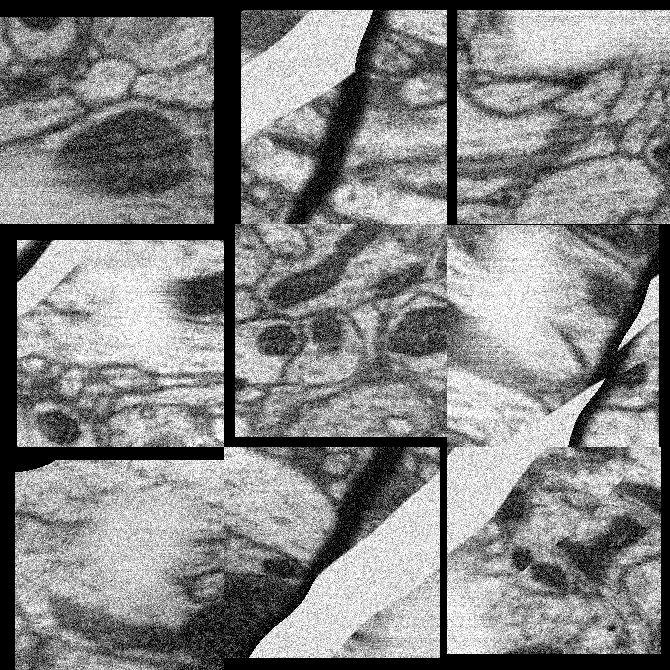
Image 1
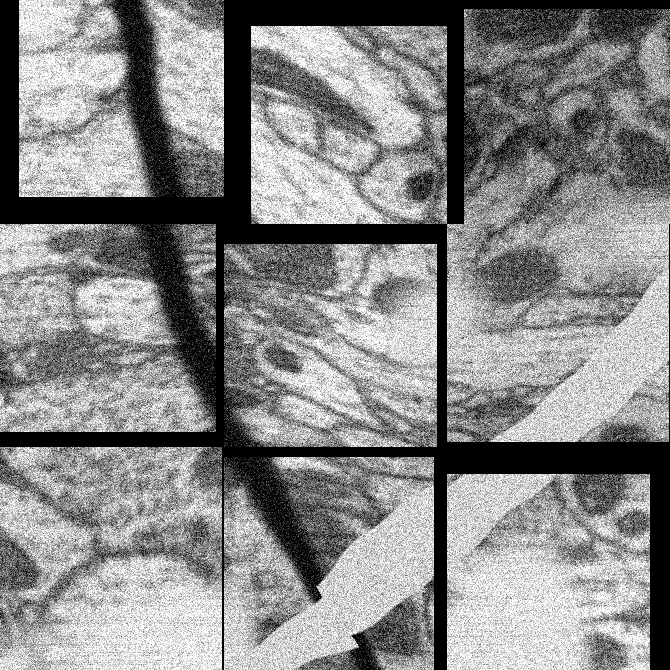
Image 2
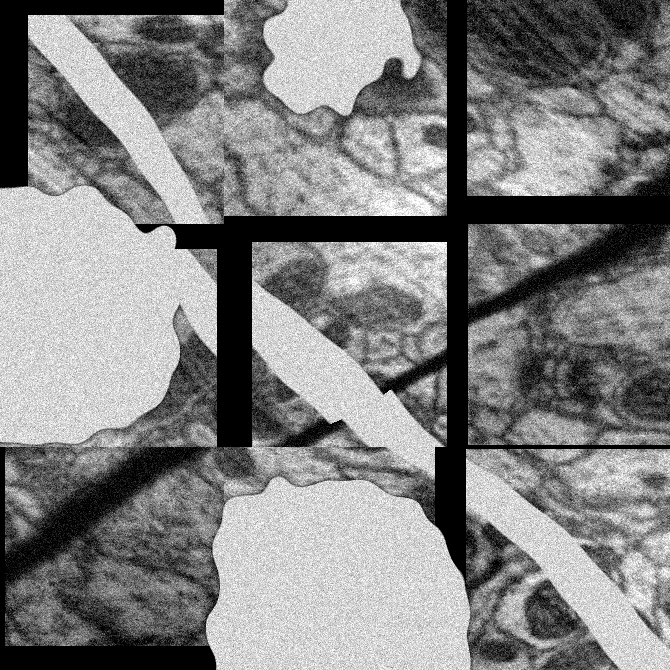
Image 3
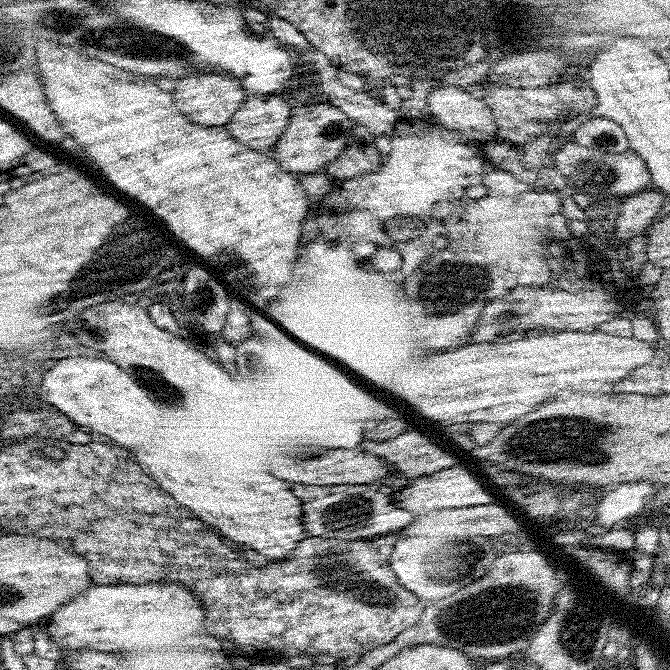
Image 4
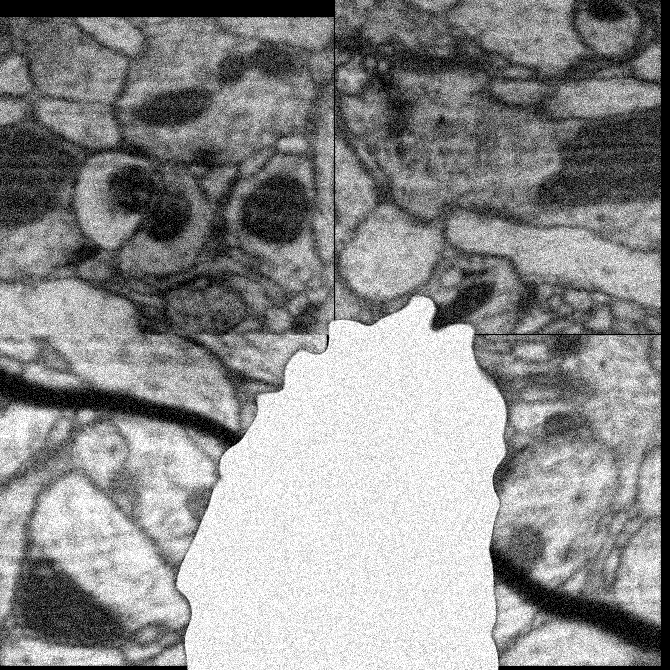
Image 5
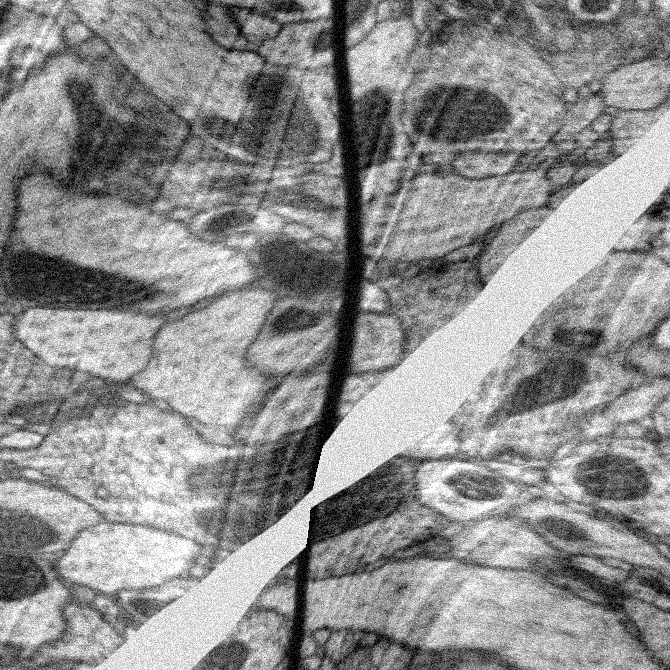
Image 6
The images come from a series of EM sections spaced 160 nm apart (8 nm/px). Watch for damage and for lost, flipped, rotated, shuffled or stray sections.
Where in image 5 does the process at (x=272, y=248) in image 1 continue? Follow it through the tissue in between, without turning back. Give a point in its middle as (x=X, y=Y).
(x=103, y=24)

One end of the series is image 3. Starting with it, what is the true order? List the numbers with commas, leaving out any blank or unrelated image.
3, 4, 2, 6, 5, 1

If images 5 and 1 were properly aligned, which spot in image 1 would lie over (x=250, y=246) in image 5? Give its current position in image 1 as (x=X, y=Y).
(x=409, y=360)

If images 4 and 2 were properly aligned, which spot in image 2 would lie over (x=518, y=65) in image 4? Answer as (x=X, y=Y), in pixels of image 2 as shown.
(x=627, y=39)

